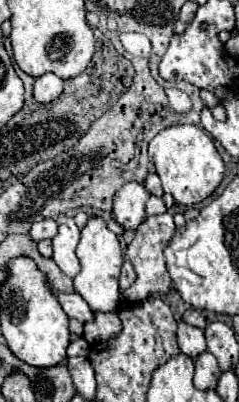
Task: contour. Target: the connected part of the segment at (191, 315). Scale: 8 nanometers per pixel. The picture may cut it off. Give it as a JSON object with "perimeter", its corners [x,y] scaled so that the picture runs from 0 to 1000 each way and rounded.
{"perimeter":[[[787,769],[762,794],[770,794],[778,803],[828,813],[828,818],[854,818],[854,813],[862,813],[862,789],[854,789],[837,774],[820,774],[820,769]]]}

